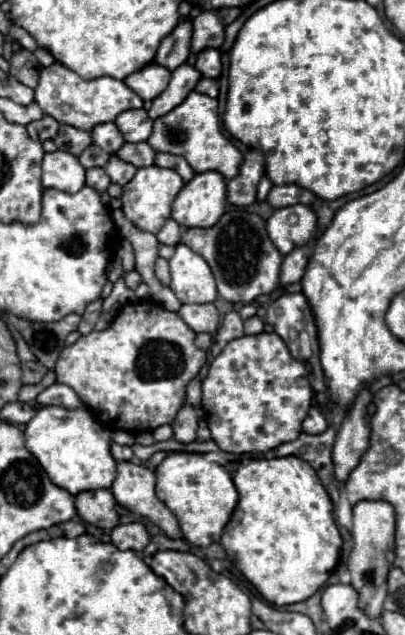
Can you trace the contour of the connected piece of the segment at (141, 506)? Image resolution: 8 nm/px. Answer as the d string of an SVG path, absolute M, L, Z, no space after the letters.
M122 461L122 463L118 463L118 477L116 477L116 481L112 483L110 491L112 491L114 499L116 499L122 507L126 507L128 511L140 513L142 517L150 519L150 521L156 523L166 535L174 535L174 533L178 533L178 521L176 521L176 517L170 513L170 509L156 497L154 485L156 485L156 473L154 473L154 471L150 471L148 467L144 467L144 465L140 465L140 463Z

